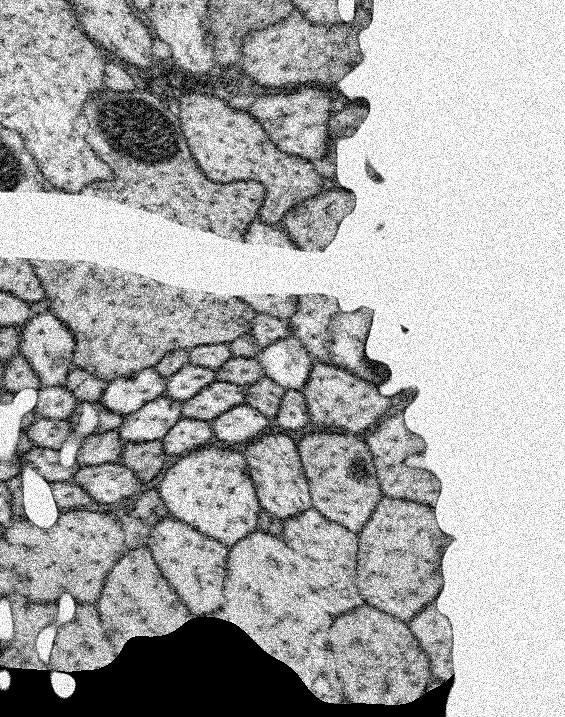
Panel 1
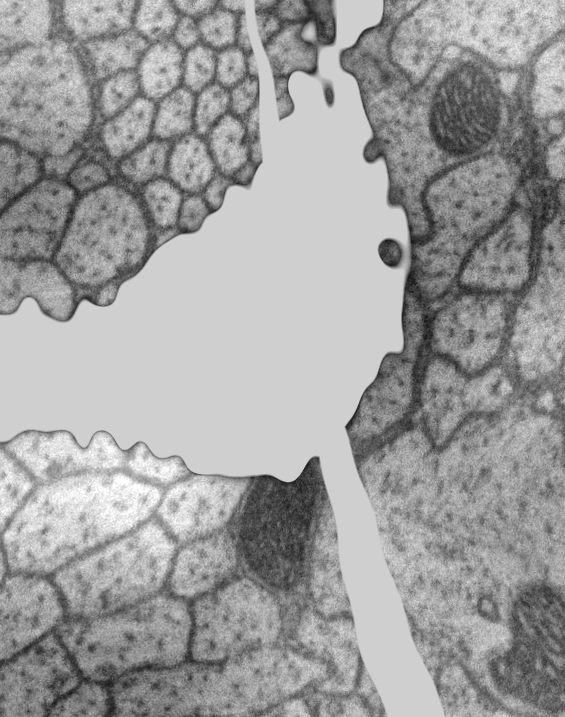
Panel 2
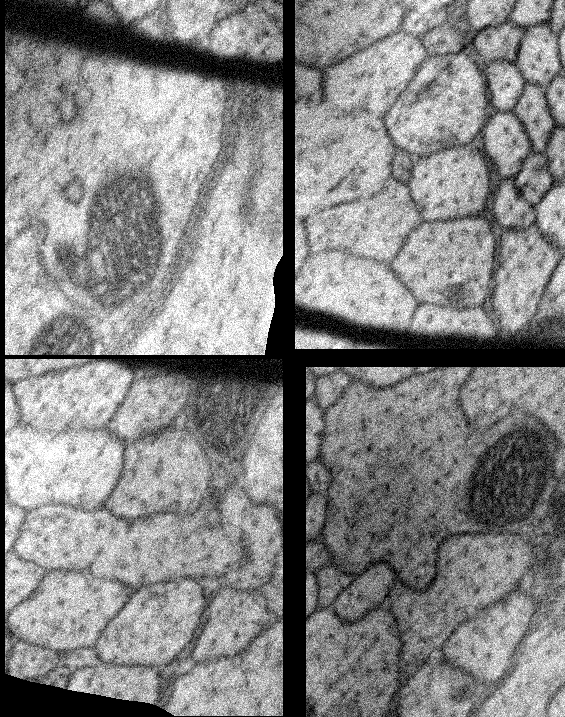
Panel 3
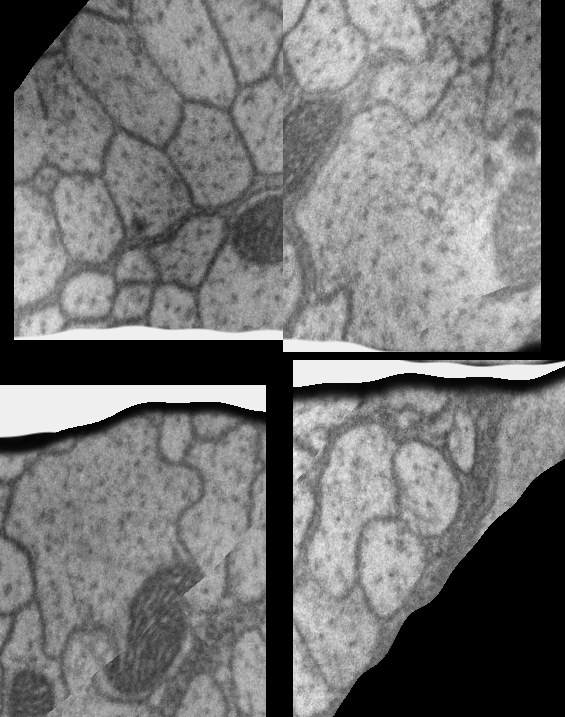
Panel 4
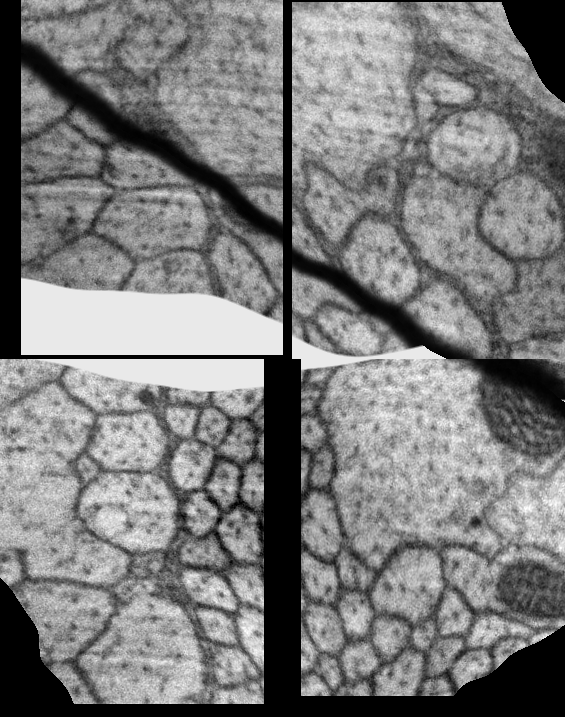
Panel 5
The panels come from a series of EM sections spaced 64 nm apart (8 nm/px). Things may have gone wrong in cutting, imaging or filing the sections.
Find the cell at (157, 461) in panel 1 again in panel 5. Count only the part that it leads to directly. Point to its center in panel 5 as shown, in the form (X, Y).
(205, 552)

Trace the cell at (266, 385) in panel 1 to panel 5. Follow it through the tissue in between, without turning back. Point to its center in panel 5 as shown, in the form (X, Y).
(213, 427)

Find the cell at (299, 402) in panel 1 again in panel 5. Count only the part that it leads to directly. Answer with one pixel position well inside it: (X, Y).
(181, 419)

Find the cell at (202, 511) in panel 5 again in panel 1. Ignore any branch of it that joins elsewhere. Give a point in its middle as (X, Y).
(187, 435)

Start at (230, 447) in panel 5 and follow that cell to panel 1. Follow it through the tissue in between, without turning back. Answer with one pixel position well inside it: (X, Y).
(244, 372)

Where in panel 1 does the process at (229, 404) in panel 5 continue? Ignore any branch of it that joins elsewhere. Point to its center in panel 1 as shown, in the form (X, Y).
(287, 363)

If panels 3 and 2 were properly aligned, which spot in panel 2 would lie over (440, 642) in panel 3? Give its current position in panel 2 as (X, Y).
(455, 266)

